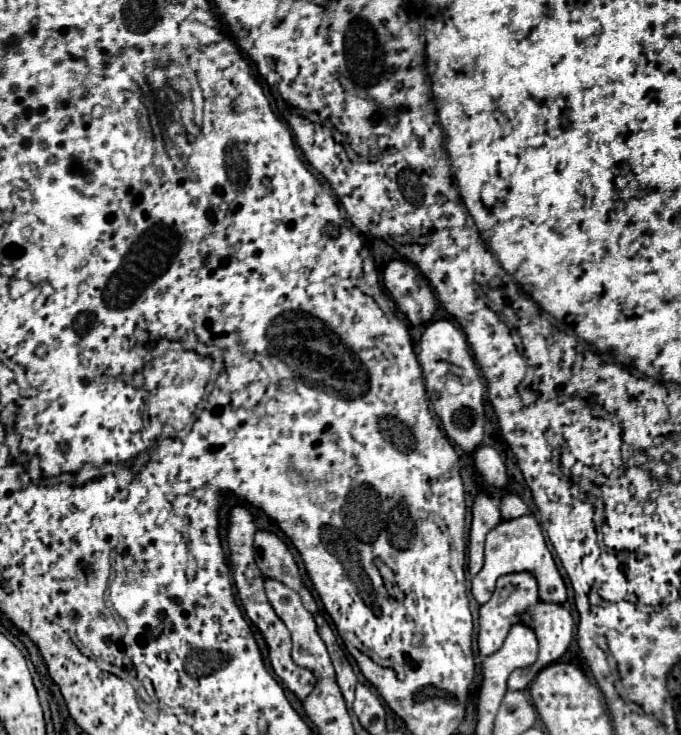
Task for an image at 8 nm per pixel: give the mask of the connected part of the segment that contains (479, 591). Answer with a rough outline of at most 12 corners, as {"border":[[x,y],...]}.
{"border":[[534,515],[486,537],[472,595],[486,603],[500,575],[536,573],[540,599],[564,603],[566,587]]}

